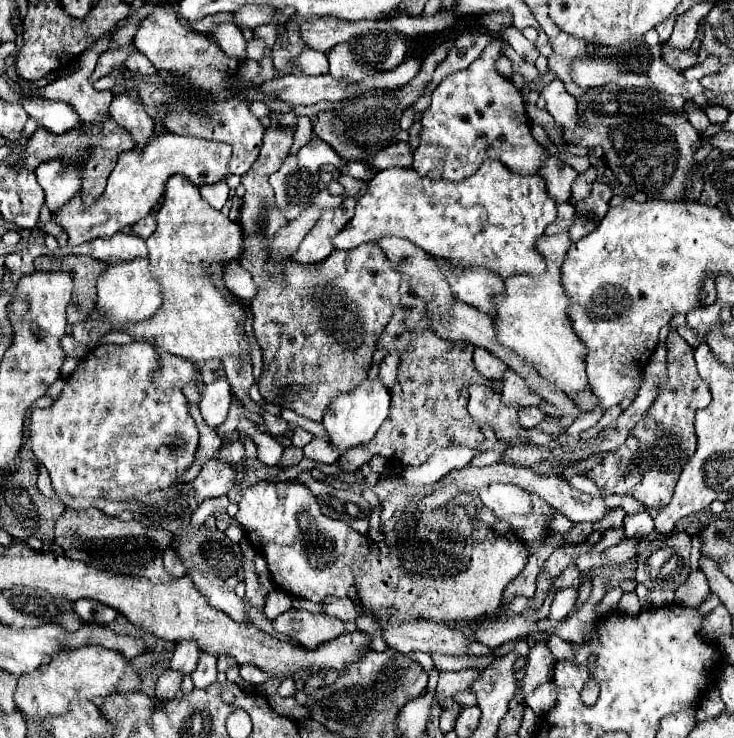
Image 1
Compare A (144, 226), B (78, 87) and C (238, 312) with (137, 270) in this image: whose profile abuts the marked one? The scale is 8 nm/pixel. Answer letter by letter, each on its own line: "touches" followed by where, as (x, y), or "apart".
A: apart
B: apart
C: touches (159, 295)

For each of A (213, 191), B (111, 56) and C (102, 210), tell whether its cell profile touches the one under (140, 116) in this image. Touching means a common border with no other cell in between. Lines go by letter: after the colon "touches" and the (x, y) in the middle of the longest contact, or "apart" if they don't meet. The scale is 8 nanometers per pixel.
A: apart
B: apart
C: touches (146, 143)

